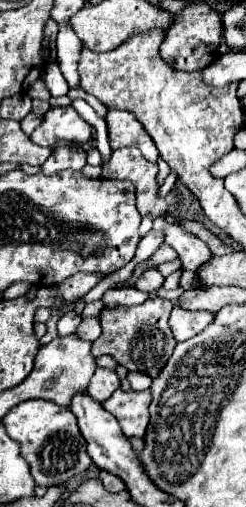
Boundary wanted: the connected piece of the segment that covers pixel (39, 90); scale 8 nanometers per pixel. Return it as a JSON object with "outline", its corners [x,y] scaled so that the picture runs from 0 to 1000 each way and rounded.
{"outline":[[[150,156],[150,164],[134,164],[134,172],[118,172],[110,183],[134,195],[175,195],[175,199],[207,195],[207,187],[199,187],[199,179],[191,179],[191,172],[183,172],[183,164],[167,156]]]}

